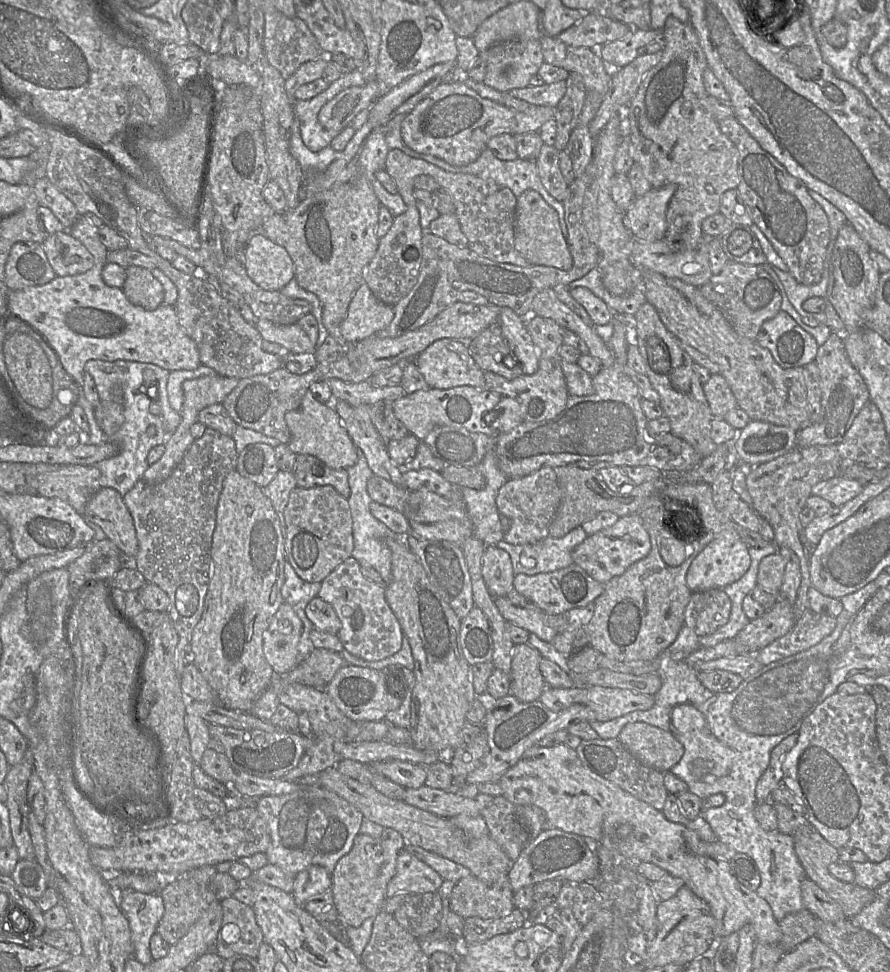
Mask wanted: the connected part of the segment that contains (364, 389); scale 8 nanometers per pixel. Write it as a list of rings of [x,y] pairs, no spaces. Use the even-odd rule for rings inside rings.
[[[337,378],[327,380],[334,400],[343,400],[352,407],[374,405],[379,401],[395,401],[406,395],[401,385],[375,387],[369,381],[344,382]]]

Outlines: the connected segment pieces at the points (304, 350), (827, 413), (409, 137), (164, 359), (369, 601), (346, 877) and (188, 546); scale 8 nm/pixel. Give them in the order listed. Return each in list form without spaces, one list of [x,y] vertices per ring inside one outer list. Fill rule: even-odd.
[[[258,319],[256,327],[263,340],[281,345],[285,352],[312,355],[316,350],[316,345],[311,343],[298,323],[280,325],[266,319]]]
[[[832,332],[827,341],[818,347],[815,362],[820,373],[820,388],[821,388],[821,407],[819,419],[803,428],[796,433],[796,446],[809,447],[814,445],[837,445],[850,428],[853,420],[858,415],[860,410],[870,401],[868,388],[852,364],[850,363],[843,342],[843,334]]]
[[[462,79],[439,84],[409,112],[401,123],[401,137],[415,152],[440,158],[453,166],[465,166],[478,159],[487,142],[501,134],[538,132],[548,120],[554,119],[555,108],[531,105],[523,112],[482,98]]]
[[[79,215],[74,225],[67,229],[91,253],[94,265],[88,271],[72,276],[56,276],[40,286],[29,286],[8,295],[8,313],[19,317],[38,331],[56,352],[63,368],[81,387],[84,366],[88,360],[129,360],[152,363],[168,371],[194,370],[201,365],[196,343],[183,331],[174,306],[161,304],[149,311],[132,304],[121,288],[110,287],[102,279],[102,270],[107,263],[108,249],[100,241],[98,227]]]
[[[350,556],[334,569],[322,582],[318,596],[332,605],[340,622],[338,637],[349,653],[366,661],[379,661],[397,653],[402,646],[403,631],[385,598],[385,585],[366,579],[360,572],[359,562]]]
[[[384,828],[378,838],[361,833],[356,836],[352,849],[337,862],[332,873],[331,891],[342,925],[360,927],[367,918],[382,911],[387,885],[396,872],[398,855],[406,845],[403,836],[392,828]]]
[[[207,428],[166,479],[158,483],[141,479],[123,496],[138,539],[136,569],[147,583],[159,586],[170,598],[167,613],[179,636],[175,649],[179,680],[188,664],[185,648],[202,616],[211,578],[211,545],[219,496],[225,477],[237,468],[237,458],[233,437]]]

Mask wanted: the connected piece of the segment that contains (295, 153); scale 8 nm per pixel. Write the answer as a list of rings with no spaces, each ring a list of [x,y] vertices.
[[[297,117],[290,129],[289,151],[305,173],[325,170],[340,152],[334,150],[330,145],[317,152],[308,149],[301,138],[300,121]]]

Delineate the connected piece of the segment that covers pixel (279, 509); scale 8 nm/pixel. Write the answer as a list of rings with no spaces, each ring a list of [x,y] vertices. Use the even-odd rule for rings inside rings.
[[[279,470],[274,479],[264,488],[265,496],[271,501],[279,518],[279,525],[283,538],[286,536],[284,509],[287,505],[291,491],[297,487],[293,472]]]

